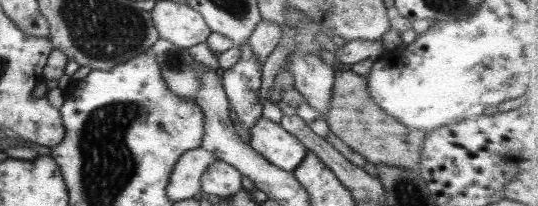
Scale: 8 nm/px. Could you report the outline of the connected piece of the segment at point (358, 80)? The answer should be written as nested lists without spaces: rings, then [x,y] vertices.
[[[352,70],[335,71],[325,113],[329,131],[368,163],[416,169],[426,131],[410,130],[384,113],[368,95],[366,78]]]

